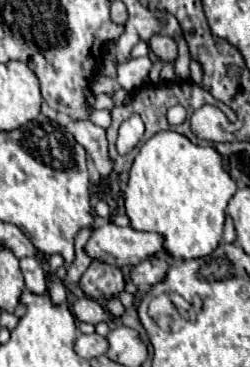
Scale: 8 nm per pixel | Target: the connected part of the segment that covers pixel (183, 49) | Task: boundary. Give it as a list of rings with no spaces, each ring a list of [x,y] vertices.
[[[179,39],[177,45],[179,45],[179,55],[175,59],[175,75],[177,75],[177,79],[187,81],[189,79],[189,61],[191,61],[189,49],[187,49],[185,39]]]

